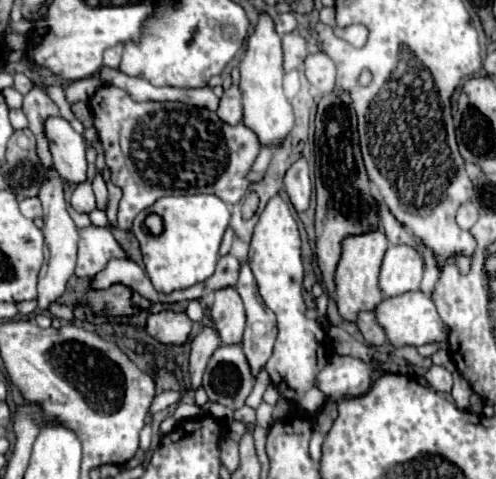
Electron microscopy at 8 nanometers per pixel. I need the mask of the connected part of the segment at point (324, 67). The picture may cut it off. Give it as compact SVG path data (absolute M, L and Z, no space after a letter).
M321 50L309 54L305 60L305 76L319 92L327 94L335 88L335 62Z

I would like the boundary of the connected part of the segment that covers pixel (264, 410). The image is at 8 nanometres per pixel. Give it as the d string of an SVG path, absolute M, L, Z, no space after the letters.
M261 402L261 404L259 404L259 408L257 408L257 426L269 428L269 426L273 424L271 412L273 412L273 406L271 406L271 404L267 404L267 402Z

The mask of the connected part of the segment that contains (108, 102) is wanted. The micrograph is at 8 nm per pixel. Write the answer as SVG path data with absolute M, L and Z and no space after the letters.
M101 86L89 98L89 108L93 112L95 128L101 122L103 124L119 124L121 144L101 144L101 146L107 152L107 166L111 170L111 180L113 180L113 170L123 174L123 176L115 176L115 182L113 182L123 192L123 196L119 200L119 214L117 214L117 226L121 230L129 230L133 224L133 218L163 196L215 194L223 202L237 204L243 198L243 194L247 192L247 186L249 186L247 174L261 150L261 144L259 144L255 132L249 130L245 124L239 122L237 126L229 126L229 124L221 122L215 112L205 110L205 108L187 106L183 102L139 104L125 90L115 88L115 86Z

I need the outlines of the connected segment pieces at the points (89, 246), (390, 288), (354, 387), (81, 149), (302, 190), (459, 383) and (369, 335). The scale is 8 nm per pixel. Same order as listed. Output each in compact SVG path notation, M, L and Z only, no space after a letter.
M87 226L79 232L79 258L77 258L77 276L93 278L107 260L111 258L123 258L125 252L113 238L109 228L97 228Z
M409 246L387 248L379 276L379 288L385 298L419 290L421 278L423 278L423 264L413 248Z
M333 356L331 362L319 372L317 382L327 400L333 402L345 396L363 396L381 364L381 360L375 360L375 368L371 368L371 364L363 364L363 360L353 356Z
M51 116L51 120L45 120L43 130L47 132L53 166L59 172L59 176L75 184L85 182L87 162L85 162L85 144L81 140L81 134L77 134L71 128L71 124L61 116Z
M297 160L285 174L285 190L297 212L305 212L311 202L311 178L307 160Z
M453 372L453 380L455 380L455 386L453 386L451 396L453 396L457 408L459 410L469 410L471 408L471 402L469 402L469 398L471 398L471 386L467 384L467 380L459 372Z
M359 312L355 324L357 324L359 332L363 334L365 342L371 344L373 348L379 348L379 346L383 346L383 344L387 342L385 332L383 332L383 328L377 324L373 312Z

